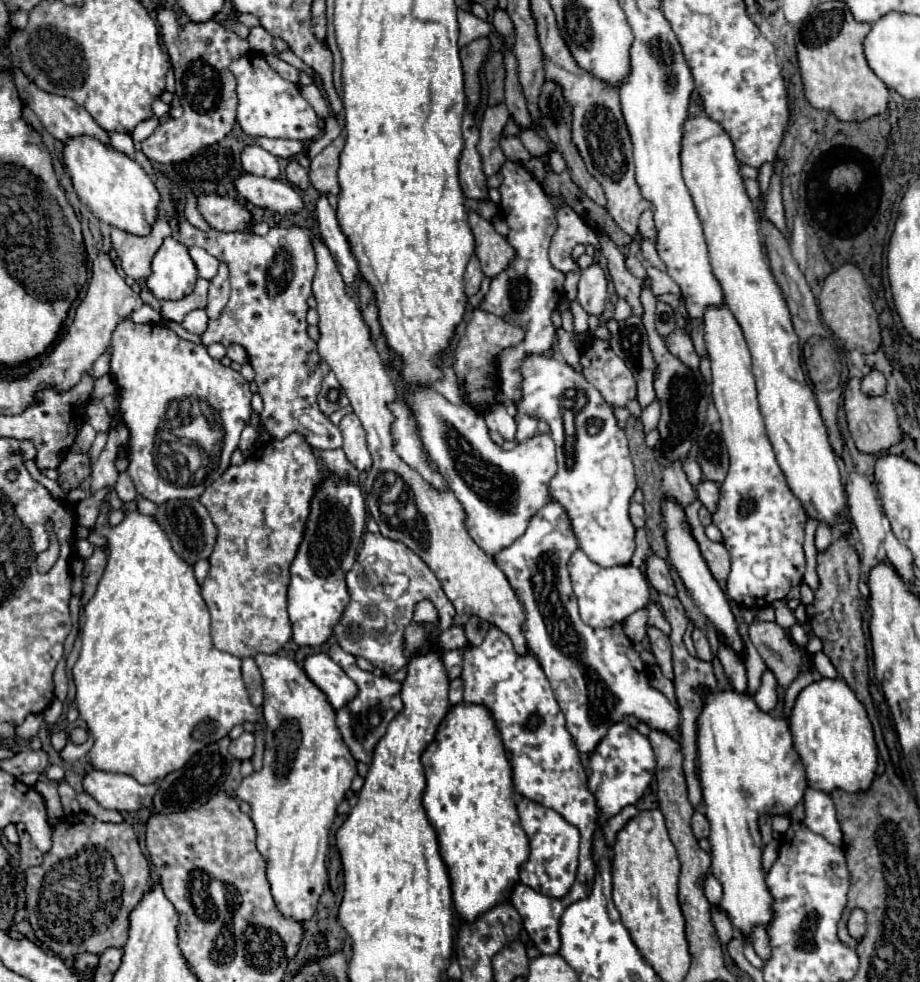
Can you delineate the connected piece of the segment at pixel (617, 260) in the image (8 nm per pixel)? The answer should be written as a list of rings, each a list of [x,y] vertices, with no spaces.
[[[599,234],[599,244],[601,244],[601,252],[607,260],[607,268],[609,268],[609,274],[611,274],[611,280],[615,284],[615,290],[619,296],[623,296],[631,308],[633,308],[633,314],[635,316],[641,316],[643,308],[641,308],[641,302],[639,302],[639,286],[641,286],[641,280],[635,278],[627,268],[625,268],[625,262],[623,262],[623,252],[615,246],[615,242],[611,242],[611,238],[607,234]]]

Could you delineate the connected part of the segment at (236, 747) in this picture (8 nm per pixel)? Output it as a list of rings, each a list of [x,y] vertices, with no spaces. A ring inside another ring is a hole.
[[[243,732],[239,738],[231,740],[231,754],[237,758],[237,760],[245,760],[245,758],[251,758],[253,756],[253,748],[255,748],[255,742],[253,742],[253,734],[251,732]]]

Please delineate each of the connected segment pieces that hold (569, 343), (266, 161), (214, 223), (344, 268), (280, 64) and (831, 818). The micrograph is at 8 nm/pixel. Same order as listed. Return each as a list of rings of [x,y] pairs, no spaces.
[[[559,328],[557,336],[559,336],[559,352],[561,352],[563,360],[579,372],[581,370],[581,366],[579,366],[579,348],[573,342],[573,334],[569,334],[563,328]]]
[[[259,144],[245,146],[241,150],[241,166],[245,172],[265,178],[277,178],[279,176],[279,162],[273,154],[263,150]]]
[[[201,196],[199,212],[215,230],[247,230],[251,214],[235,200],[221,196]]]
[[[321,194],[317,198],[317,210],[315,212],[317,212],[317,224],[319,224],[321,238],[323,238],[325,246],[329,248],[343,280],[347,284],[353,284],[353,280],[357,278],[357,262],[355,262],[355,256],[351,254],[351,248],[349,248],[345,234],[341,232],[337,220],[335,220],[335,210],[327,202],[327,196]]]
[[[263,56],[265,60],[267,60],[267,64],[281,76],[281,78],[285,78],[285,80],[289,80],[289,82],[293,82],[293,84],[297,84],[299,82],[299,72],[297,72],[297,68],[293,68],[293,66],[289,66],[287,62],[283,62],[283,60],[279,60],[277,56]]]
[[[807,790],[805,798],[805,824],[815,834],[823,834],[831,844],[841,846],[841,828],[835,818],[835,804],[829,794]]]

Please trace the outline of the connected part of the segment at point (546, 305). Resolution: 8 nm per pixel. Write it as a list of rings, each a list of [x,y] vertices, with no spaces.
[[[505,162],[501,168],[503,182],[499,186],[501,192],[501,214],[505,222],[509,224],[507,242],[515,250],[513,260],[509,266],[493,276],[489,292],[479,302],[479,310],[491,312],[505,322],[511,322],[515,326],[521,326],[525,332],[525,340],[521,344],[515,344],[511,348],[501,350],[497,356],[497,372],[501,380],[501,390],[505,394],[515,394],[515,382],[519,382],[519,374],[515,374],[515,366],[529,354],[545,354],[553,340],[555,340],[555,328],[551,324],[551,314],[555,306],[563,300],[563,282],[565,274],[555,270],[549,262],[547,250],[551,244],[551,236],[557,230],[555,222],[555,206],[551,204],[549,196],[543,192],[541,184],[533,180],[533,176],[525,170],[523,164],[517,162]]]

